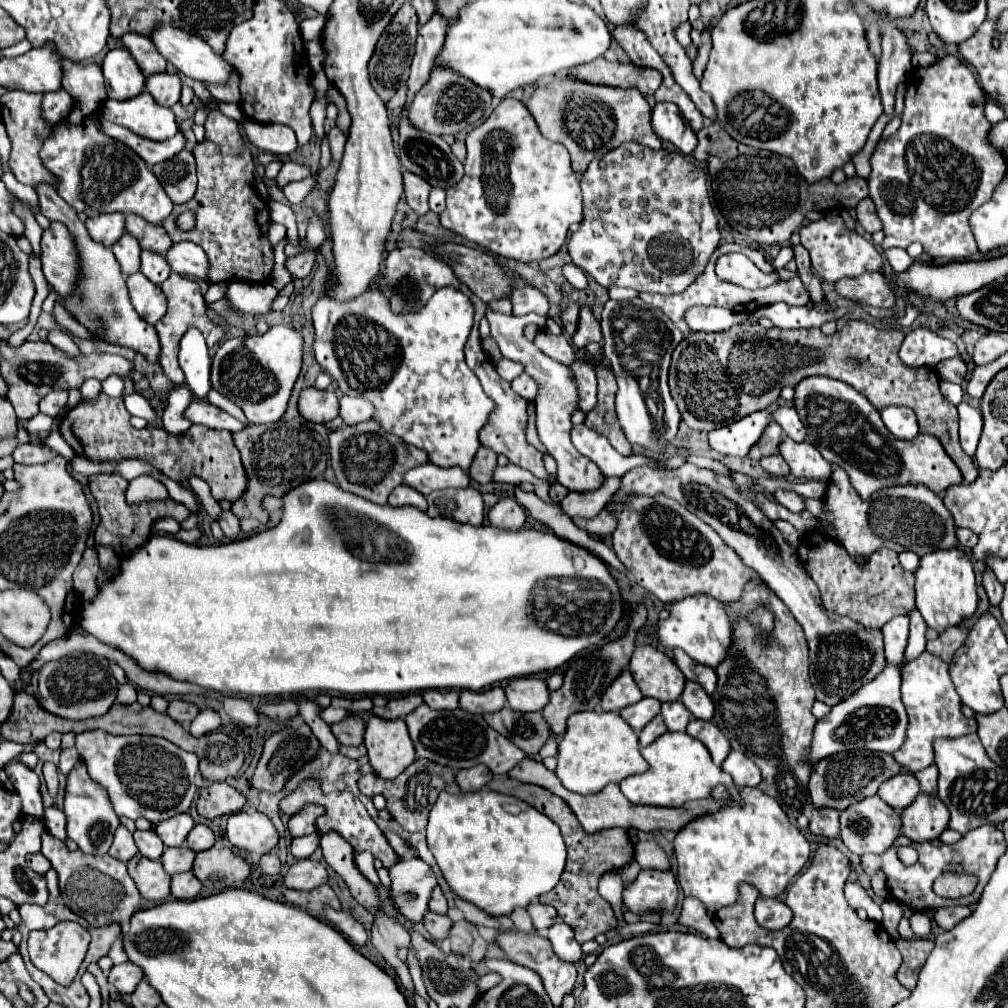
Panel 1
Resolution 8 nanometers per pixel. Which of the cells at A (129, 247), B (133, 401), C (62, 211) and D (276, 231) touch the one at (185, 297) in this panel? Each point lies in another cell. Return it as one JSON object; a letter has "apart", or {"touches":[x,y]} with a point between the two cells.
{"A":"apart","B":"apart","C":{"touches":[159,342]},"D":"apart"}

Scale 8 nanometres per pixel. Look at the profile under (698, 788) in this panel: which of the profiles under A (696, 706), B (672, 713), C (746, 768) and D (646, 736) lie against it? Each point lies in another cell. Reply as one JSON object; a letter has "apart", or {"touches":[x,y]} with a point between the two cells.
{"A":"apart","B":{"touches":[676,731]},"C":{"touches":[729,775]},"D":{"touches":[654,740]}}

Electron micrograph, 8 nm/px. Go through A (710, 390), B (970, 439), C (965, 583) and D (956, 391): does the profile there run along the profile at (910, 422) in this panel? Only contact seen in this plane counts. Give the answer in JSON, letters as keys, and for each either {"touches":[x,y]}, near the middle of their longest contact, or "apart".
{"A":{"touches":[908,408]},"B":"apart","C":"apart","D":"apart"}

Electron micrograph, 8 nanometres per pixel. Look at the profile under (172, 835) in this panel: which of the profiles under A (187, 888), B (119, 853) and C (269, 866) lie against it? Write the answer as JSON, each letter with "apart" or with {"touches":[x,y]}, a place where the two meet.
{"A":"apart","B":"apart","C":"apart"}

